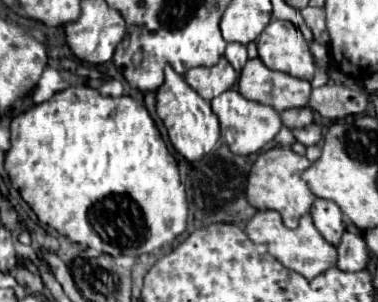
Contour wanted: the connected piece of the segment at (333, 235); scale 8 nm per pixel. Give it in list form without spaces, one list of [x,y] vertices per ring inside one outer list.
[[[315,199],[313,207],[311,207],[311,217],[315,227],[319,229],[319,233],[331,243],[331,245],[339,245],[341,235],[345,231],[345,223],[343,223],[343,215],[341,209],[327,199]]]

